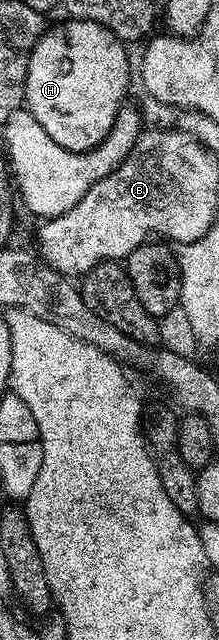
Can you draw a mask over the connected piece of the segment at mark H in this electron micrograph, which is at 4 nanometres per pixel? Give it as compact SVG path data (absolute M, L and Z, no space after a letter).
M65 18L62 24L46 27L45 33L39 38L37 45L31 50L31 58L27 66L27 86L25 87L24 107L35 118L35 122L39 122L39 126L43 126L43 130L47 130L47 134L58 144L63 146L63 150L71 152L90 152L92 148L97 148L103 142L103 138L107 138L107 134L111 130L111 126L115 122L115 118L119 114L119 110L126 103L125 91L129 88L129 56L125 53L126 45L117 39L117 35L111 30L107 30L102 24L96 24L90 20L74 20Z

